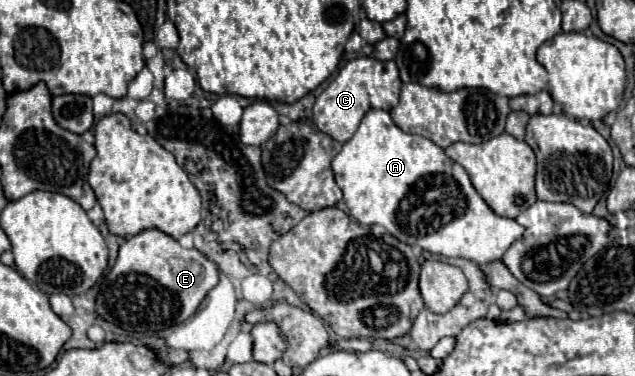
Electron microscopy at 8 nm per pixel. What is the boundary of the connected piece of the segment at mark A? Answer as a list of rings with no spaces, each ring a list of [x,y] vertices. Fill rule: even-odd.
[[[370,110],[356,134],[342,146],[342,150],[332,160],[332,170],[336,184],[344,194],[344,202],[350,214],[360,224],[384,226],[394,238],[406,244],[418,244],[422,250],[432,254],[442,254],[450,258],[468,258],[480,266],[492,260],[500,260],[502,254],[518,240],[524,228],[510,218],[496,216],[492,208],[474,190],[466,170],[450,160],[440,146],[432,140],[402,132],[390,118],[386,110]]]

